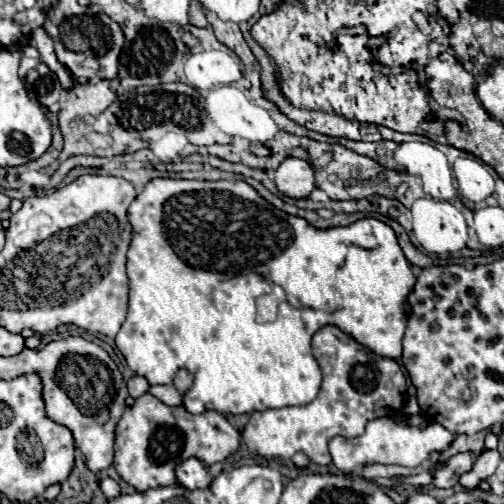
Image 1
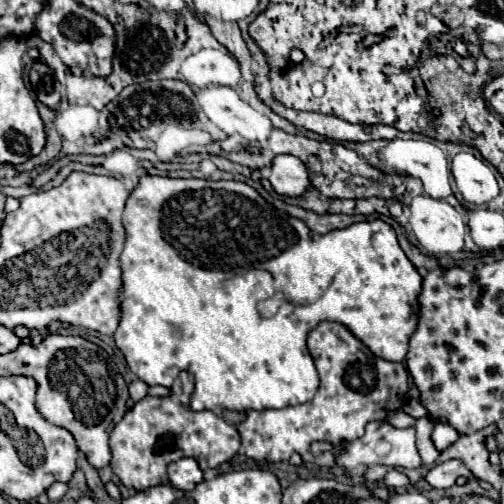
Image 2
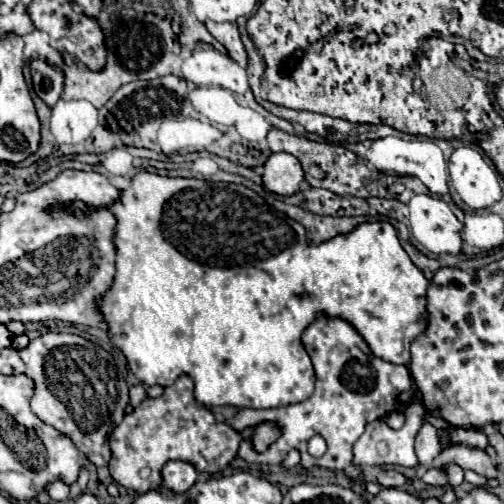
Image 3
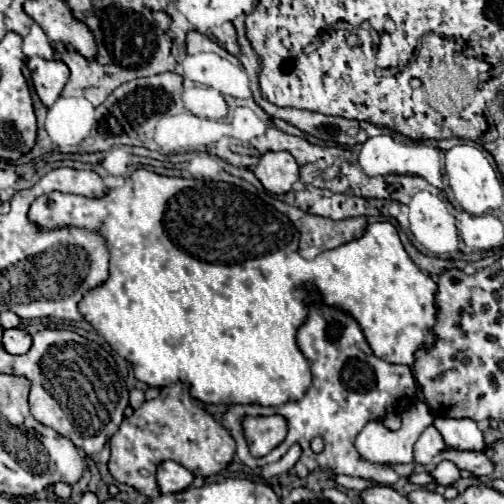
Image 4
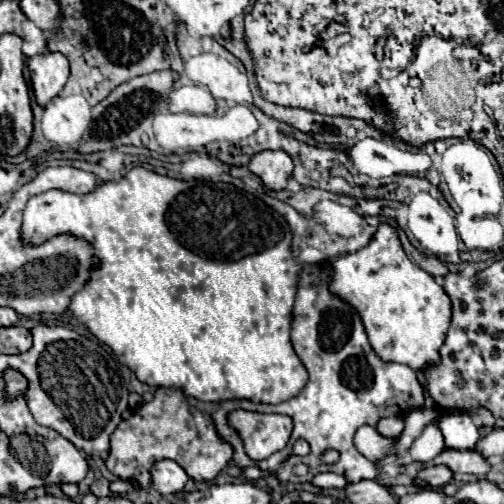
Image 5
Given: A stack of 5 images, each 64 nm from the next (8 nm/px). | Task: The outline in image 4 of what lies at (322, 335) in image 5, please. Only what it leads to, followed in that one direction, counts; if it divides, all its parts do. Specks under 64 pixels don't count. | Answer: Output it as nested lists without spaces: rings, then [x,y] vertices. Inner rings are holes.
[[[316,288],[306,290],[304,302],[310,308],[308,308],[308,316],[304,324],[296,332],[296,342],[312,370],[312,386],[308,388],[306,396],[296,402],[286,402],[282,406],[232,404],[220,416],[220,424],[224,424],[224,428],[228,428],[228,432],[236,440],[236,456],[242,460],[242,464],[250,468],[278,462],[286,454],[286,450],[294,442],[298,442],[304,450],[294,470],[298,478],[306,478],[308,474],[316,470],[316,466],[320,466],[322,470],[332,470],[336,474],[372,480],[376,484],[393,484],[400,476],[391,467],[362,460],[354,448],[354,438],[370,420],[384,418],[388,412],[398,412],[404,404],[410,404],[414,400],[416,396],[414,374],[408,366],[390,364],[376,356],[368,356],[364,348],[358,344],[358,340],[366,340],[362,330],[356,328],[360,324],[342,308],[326,306]],[[270,414],[282,414],[284,418],[288,418],[288,436],[268,456],[252,458],[243,437],[242,418],[244,416],[270,416]],[[316,436],[324,440],[324,450],[320,454],[312,452],[310,448],[310,442]]]

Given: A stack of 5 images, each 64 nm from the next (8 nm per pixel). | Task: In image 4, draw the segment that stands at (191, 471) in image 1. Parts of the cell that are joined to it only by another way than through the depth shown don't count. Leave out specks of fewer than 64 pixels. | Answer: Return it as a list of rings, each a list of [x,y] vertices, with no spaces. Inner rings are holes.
[[[166,460],[156,470],[156,480],[158,480],[158,488],[162,494],[170,494],[170,492],[176,494],[176,492],[182,492],[188,484],[192,484],[194,474],[186,470],[182,464]]]

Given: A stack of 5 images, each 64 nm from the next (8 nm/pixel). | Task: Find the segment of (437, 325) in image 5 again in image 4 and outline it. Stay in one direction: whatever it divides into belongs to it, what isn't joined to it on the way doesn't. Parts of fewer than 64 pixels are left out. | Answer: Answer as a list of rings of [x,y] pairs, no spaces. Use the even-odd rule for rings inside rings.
[[[144,168],[134,170],[130,174],[130,178],[126,178],[124,186],[110,188],[102,198],[86,198],[86,196],[62,194],[62,192],[44,194],[44,196],[40,196],[32,202],[32,206],[28,210],[28,220],[32,220],[32,224],[36,224],[42,230],[76,226],[76,228],[84,228],[84,230],[90,230],[90,232],[98,232],[104,238],[104,244],[110,252],[110,268],[108,268],[110,276],[108,276],[108,280],[104,280],[104,284],[100,284],[94,290],[88,290],[84,294],[84,298],[78,302],[78,310],[84,316],[84,320],[112,346],[112,350],[116,350],[124,360],[128,360],[132,364],[136,378],[140,382],[146,382],[152,388],[162,388],[162,386],[168,386],[172,382],[184,382],[184,384],[190,386],[190,396],[198,398],[200,402],[206,402],[206,404],[280,406],[280,404],[286,404],[286,402],[292,402],[292,400],[300,400],[306,394],[306,390],[310,388],[310,382],[312,382],[308,360],[304,358],[304,354],[296,346],[296,330],[300,328],[300,324],[306,320],[306,314],[308,314],[308,308],[304,306],[302,298],[304,298],[306,288],[310,288],[310,286],[316,286],[322,292],[326,304],[340,306],[342,310],[350,312],[358,320],[358,324],[362,326],[364,336],[366,336],[370,348],[374,350],[374,354],[378,358],[386,360],[386,362],[414,366],[414,358],[416,358],[414,354],[418,350],[428,350],[436,342],[436,336],[434,336],[434,326],[436,326],[436,300],[434,300],[436,282],[428,274],[424,274],[410,260],[410,256],[406,254],[406,250],[404,250],[404,246],[398,238],[398,230],[390,222],[368,224],[366,234],[362,238],[358,238],[354,242],[348,242],[348,244],[342,244],[334,250],[322,252],[314,260],[304,260],[298,254],[300,234],[294,228],[294,224],[284,214],[280,214],[278,210],[264,204],[252,192],[246,192],[246,190],[242,190],[238,186],[232,186],[232,184],[226,184],[226,182],[214,182],[208,188],[208,184],[204,180],[168,178],[168,176],[160,176],[156,172],[148,172]]]

